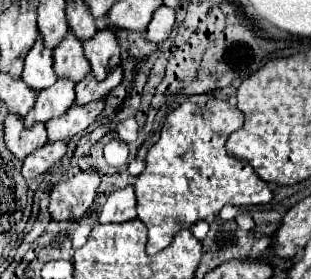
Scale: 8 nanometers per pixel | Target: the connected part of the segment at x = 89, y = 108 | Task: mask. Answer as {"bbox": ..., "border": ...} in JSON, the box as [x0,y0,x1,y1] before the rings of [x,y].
{"bbox":[45,101,103,143],"border":[[[95,101],[83,107],[73,105],[65,115],[45,123],[49,141],[69,143],[77,133],[81,133],[85,127],[89,127],[97,119],[101,109],[103,109],[103,101]]]}

